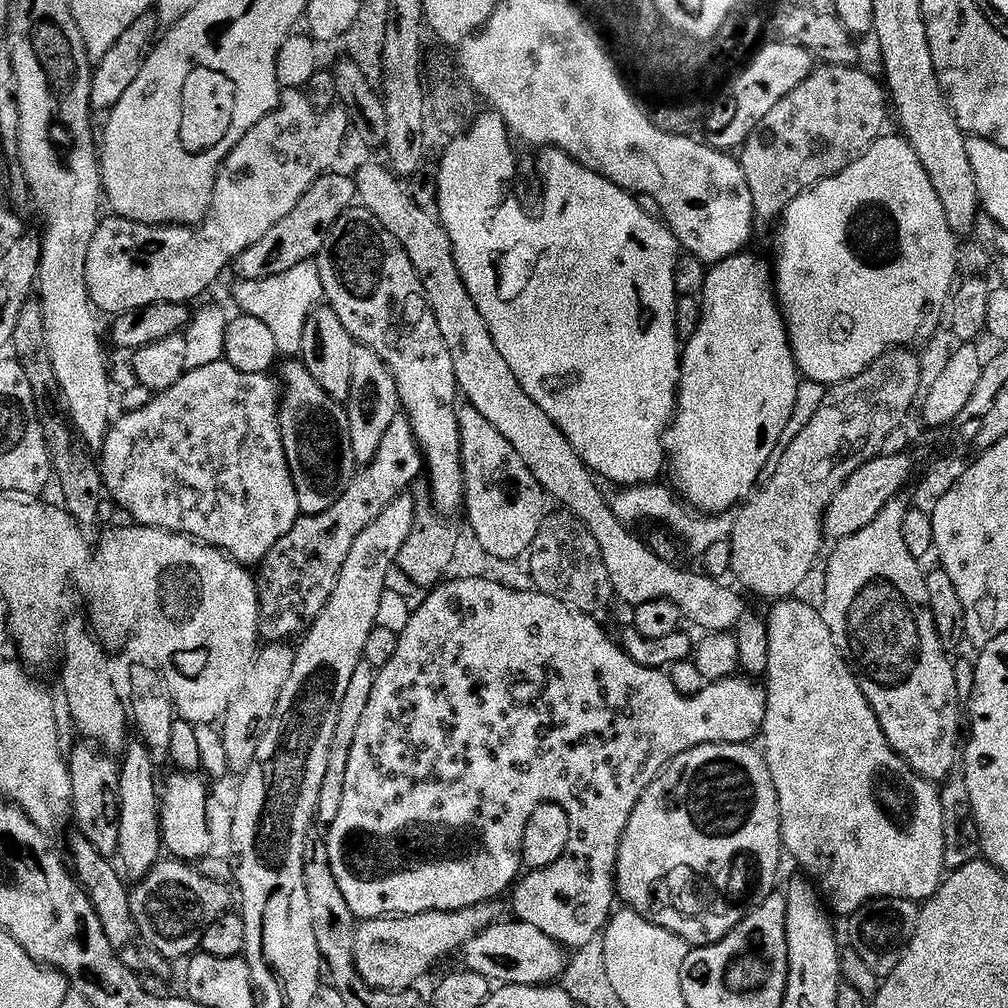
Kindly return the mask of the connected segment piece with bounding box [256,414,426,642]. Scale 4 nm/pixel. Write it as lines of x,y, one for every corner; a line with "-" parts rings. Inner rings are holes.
403,414
396,416
386,429
386,438
382,438
378,454
374,454
372,461
357,471
342,498
338,498
338,502
334,502
334,506
330,506
330,510
322,514
301,515
294,527
270,549
259,565
256,589
260,595
260,635
265,641
291,641
291,636
299,637
309,627
310,622
316,620
318,614
322,614
326,602
330,602
330,594
334,594
334,586
338,586
338,574
342,574
342,566
346,566
346,558
350,558
350,550
354,547
354,542
358,542
358,536
366,530
366,526
370,526
380,517
382,510
386,510
390,502
405,495
409,491
408,487
419,476
421,479
425,468
424,453
420,451
420,444
408,417

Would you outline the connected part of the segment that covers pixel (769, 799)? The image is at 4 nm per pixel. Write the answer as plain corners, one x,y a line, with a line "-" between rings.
751,743
747,744
703,744
692,748
689,752
683,752
678,758
670,761
667,768
656,777
655,782
647,788
634,810
630,814
630,822
620,839
620,849
616,859
616,891
621,901
625,900
627,907
637,912
644,920
657,924
668,932
673,932
684,941
685,945
692,948
709,948
711,944
718,944
740,925
744,919
745,909
736,908
740,899
748,892
752,880
748,876
740,876
743,868
752,867
760,872
760,881
756,888
761,897
771,896
777,891
776,875
780,872
780,852
782,856
782,841
780,838
780,803
778,794
774,790
774,782
770,778
768,762
759,751
752,749

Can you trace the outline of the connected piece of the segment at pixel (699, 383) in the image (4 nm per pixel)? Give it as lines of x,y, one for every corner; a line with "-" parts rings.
748,255
727,256
725,260
708,268
700,310
700,324
697,326
697,332
682,348
680,391
676,397
676,414
670,425
670,439
667,441
666,448
670,453
672,480
676,483
677,490
681,492
677,493
700,514
719,514
735,509
737,505
747,501
753,495
754,489
761,483
760,475
766,462
770,462
770,458
777,455
780,439
786,430
786,422
790,422
790,414
794,414
794,406
798,402
798,390
802,383
796,360
792,356
792,343
788,341
788,329
774,291
773,277
764,269
764,264
758,257

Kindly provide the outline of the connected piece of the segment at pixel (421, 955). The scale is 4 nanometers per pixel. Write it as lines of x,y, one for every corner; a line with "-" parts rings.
471,908
463,912
437,913
435,920
422,920
419,916
381,916
378,920
363,921
357,927
357,941
354,942
354,958
358,974
369,987
381,992
399,993
401,990
408,990
412,983
419,976
424,976
443,956
451,952
459,953
470,938
487,931
494,924
493,918
484,912
485,909

